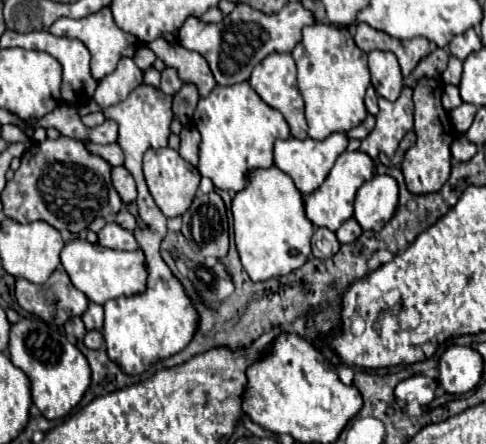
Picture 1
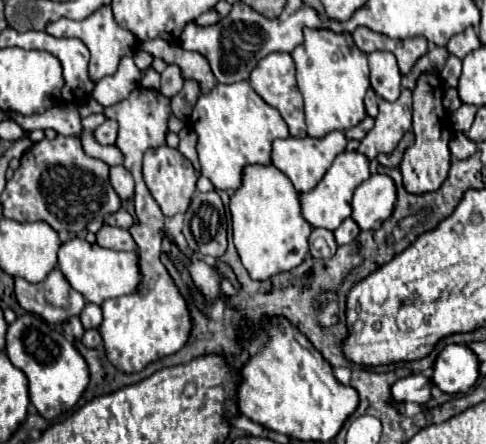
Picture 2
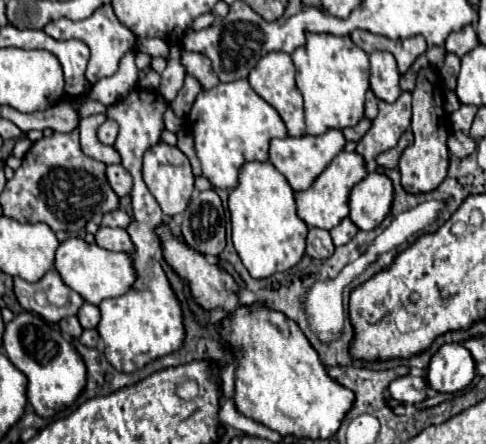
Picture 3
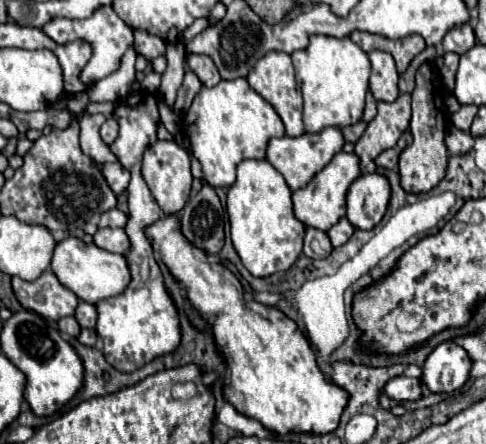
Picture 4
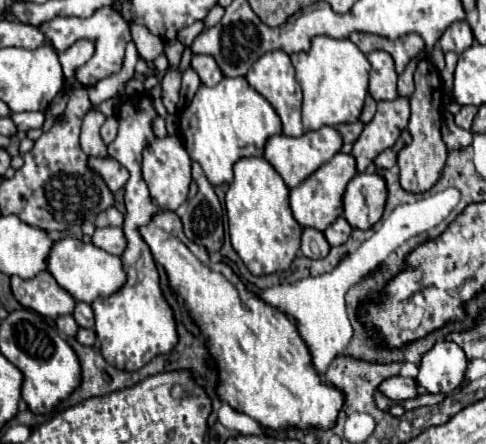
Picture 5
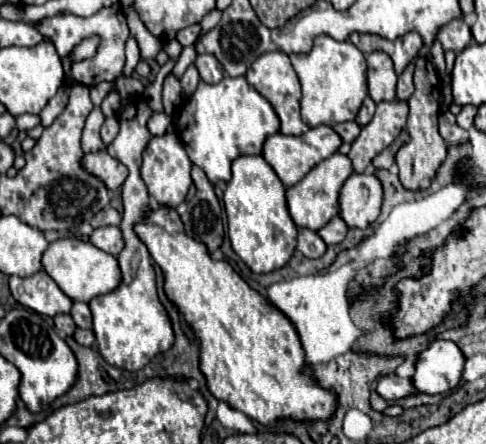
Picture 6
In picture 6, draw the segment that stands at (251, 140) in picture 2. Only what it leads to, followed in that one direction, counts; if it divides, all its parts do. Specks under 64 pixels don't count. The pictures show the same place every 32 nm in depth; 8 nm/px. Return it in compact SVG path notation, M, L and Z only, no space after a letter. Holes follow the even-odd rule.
M224 76L222 82L210 86L198 84L192 98L182 104L174 116L176 134L180 136L190 160L198 164L212 184L228 182L232 178L232 160L244 154L260 154L264 140L280 130L280 118L276 116L270 102L260 96L244 76Z

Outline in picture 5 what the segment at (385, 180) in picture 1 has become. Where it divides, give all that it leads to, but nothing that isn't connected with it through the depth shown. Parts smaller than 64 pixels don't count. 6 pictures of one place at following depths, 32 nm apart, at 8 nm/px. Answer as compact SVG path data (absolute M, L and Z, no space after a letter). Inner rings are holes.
M378 174L354 176L344 192L344 218L352 228L368 230L384 214L388 190Z

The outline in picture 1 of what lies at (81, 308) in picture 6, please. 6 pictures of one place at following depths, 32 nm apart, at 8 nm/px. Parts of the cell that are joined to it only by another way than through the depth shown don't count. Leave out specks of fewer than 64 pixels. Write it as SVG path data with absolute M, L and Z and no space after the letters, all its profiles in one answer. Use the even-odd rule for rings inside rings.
M90 304L86 314L82 316L86 330L102 330L104 324L104 308L100 304Z

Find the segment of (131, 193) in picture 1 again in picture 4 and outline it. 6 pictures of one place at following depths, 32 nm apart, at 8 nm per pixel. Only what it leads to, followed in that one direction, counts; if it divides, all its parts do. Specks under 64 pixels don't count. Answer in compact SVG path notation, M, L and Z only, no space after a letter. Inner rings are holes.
M114 162L114 164L104 164L104 178L106 178L106 182L110 184L110 188L116 192L116 194L122 194L122 192L126 192L126 188L128 188L128 184L130 184L130 172L122 166L122 164L118 164L118 162Z

